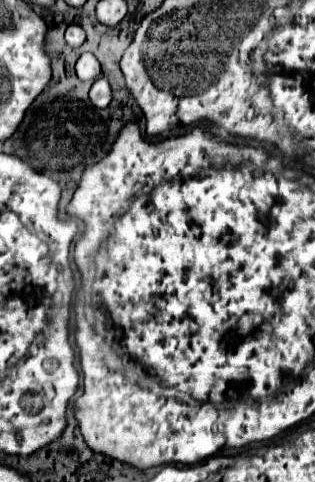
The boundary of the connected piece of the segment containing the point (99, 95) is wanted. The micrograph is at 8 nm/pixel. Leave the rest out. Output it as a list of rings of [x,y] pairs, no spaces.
[[[96,78],[92,88],[90,88],[90,102],[96,108],[106,108],[112,100],[112,92],[110,92],[110,84],[106,78]]]

